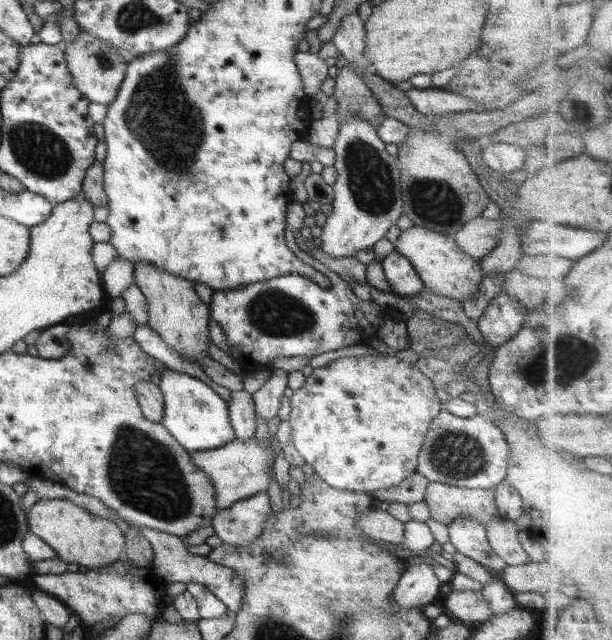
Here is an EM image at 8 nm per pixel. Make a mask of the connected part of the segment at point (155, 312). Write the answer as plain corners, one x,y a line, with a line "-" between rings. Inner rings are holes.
135,262
134,282
141,289
149,304
148,325
165,340
169,348
185,356
187,360
193,360
195,364
201,364
201,356
207,356
209,348
209,305
201,301
195,292
194,283
169,274
167,270
161,270
149,262

